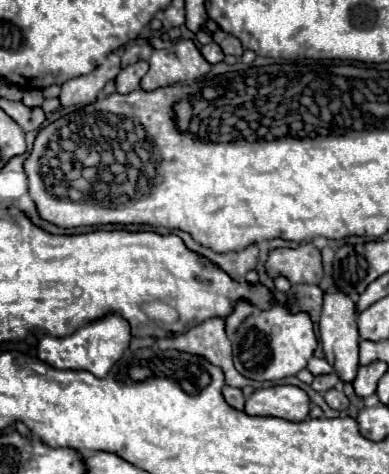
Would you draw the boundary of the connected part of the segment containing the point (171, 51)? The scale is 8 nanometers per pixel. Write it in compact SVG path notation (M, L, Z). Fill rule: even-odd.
M180 39L168 49L158 49L150 57L150 69L142 77L142 89L154 91L178 81L194 81L210 71L210 63L190 39Z

